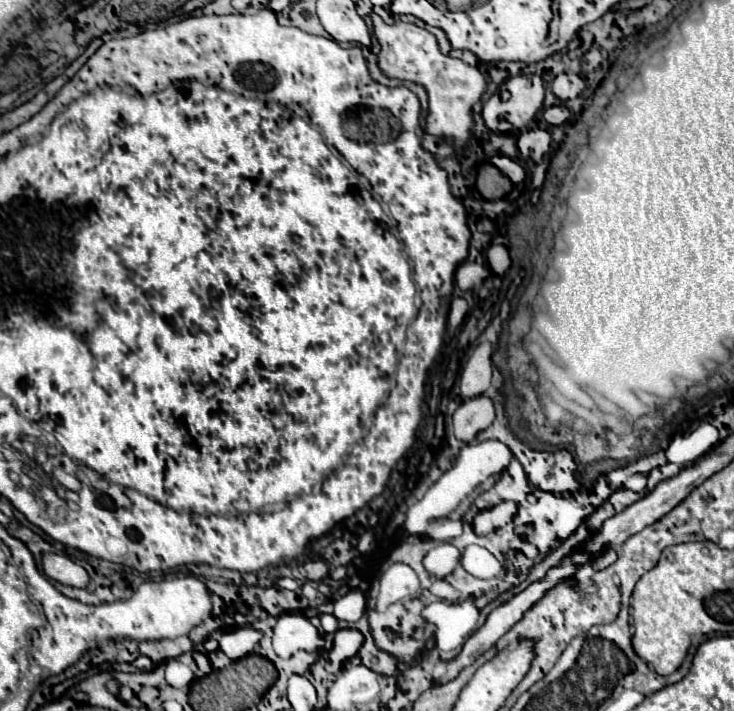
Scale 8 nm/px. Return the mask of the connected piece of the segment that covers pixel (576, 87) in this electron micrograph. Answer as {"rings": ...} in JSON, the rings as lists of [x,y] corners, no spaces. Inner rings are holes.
{"rings":[[[561,73],[553,81],[553,93],[561,101],[575,99],[583,91],[583,87],[585,87],[585,81],[577,73]]]}

